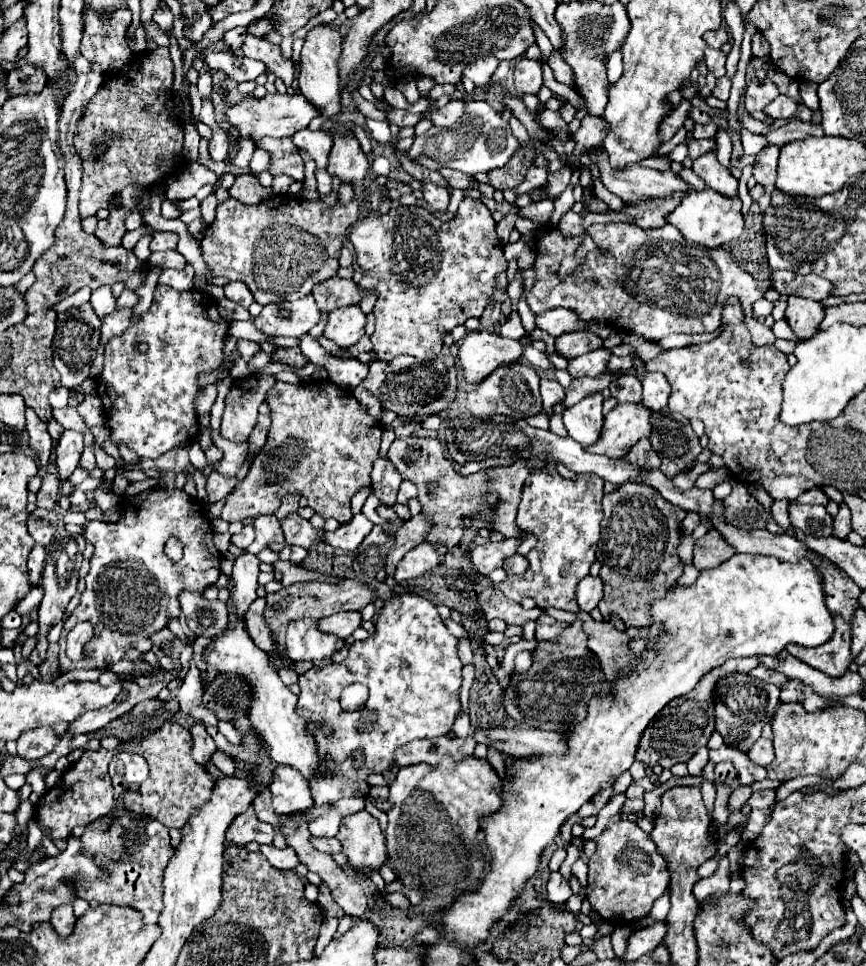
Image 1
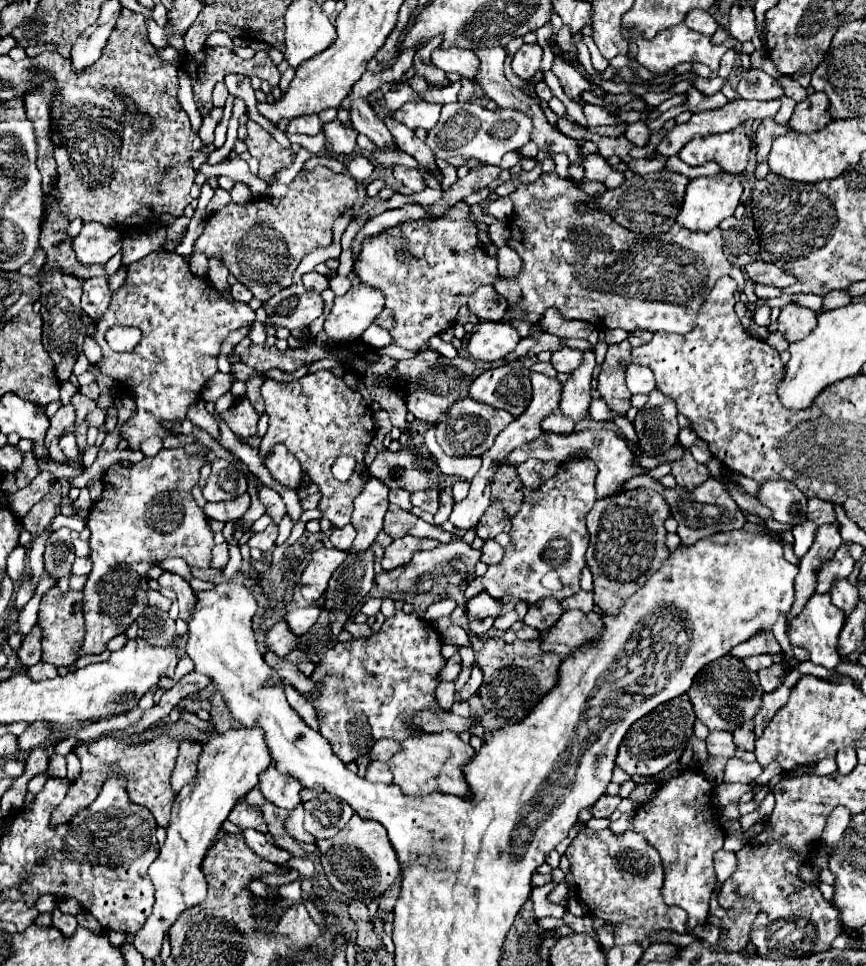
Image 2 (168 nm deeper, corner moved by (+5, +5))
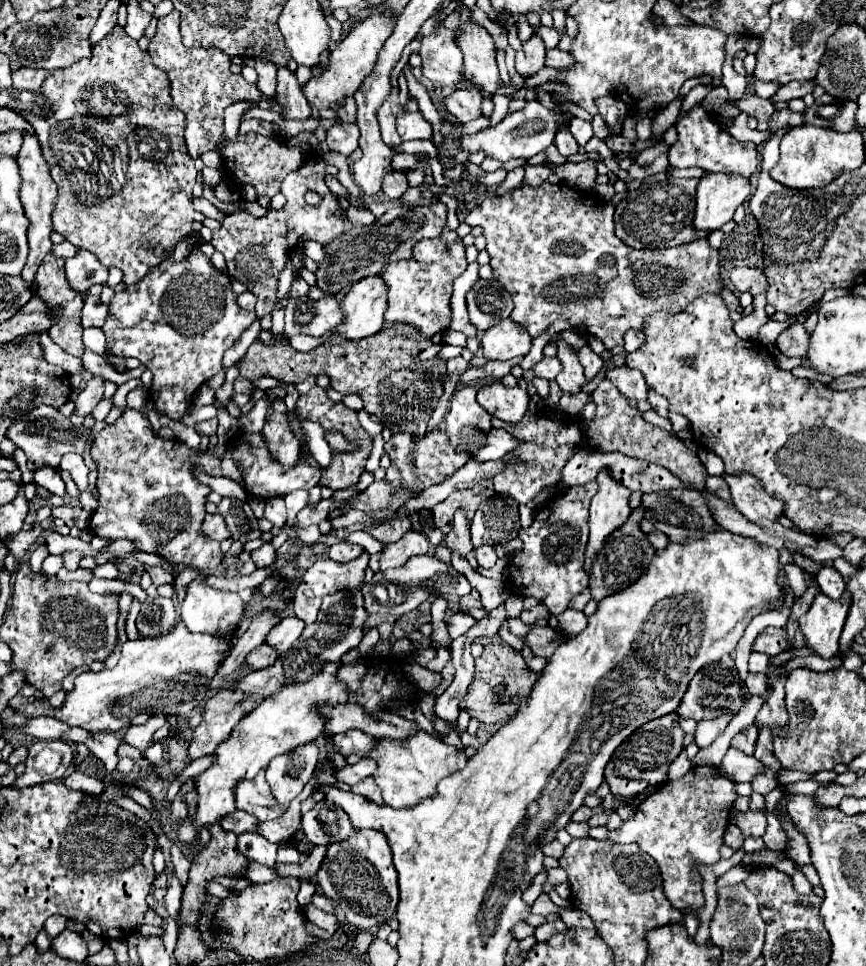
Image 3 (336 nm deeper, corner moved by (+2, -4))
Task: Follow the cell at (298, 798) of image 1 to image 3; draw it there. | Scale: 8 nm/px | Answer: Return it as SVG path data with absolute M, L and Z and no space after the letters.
M317 741L299 745L299 749L291 751L291 755L275 757L265 773L273 797L281 805L289 805L303 791L305 783L311 779L317 761L319 761Z

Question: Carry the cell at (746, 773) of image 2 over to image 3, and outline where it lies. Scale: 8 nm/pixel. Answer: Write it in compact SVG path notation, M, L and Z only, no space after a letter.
M693 767L689 769L689 773L685 777L681 777L679 781L669 781L665 783L655 795L651 795L649 799L645 799L635 815L625 821L619 829L609 831L609 839L615 843L637 843L641 851L645 851L647 855L651 855L655 859L655 863L659 865L661 877L663 877L663 893L669 899L669 903L673 907L679 909L691 909L697 911L699 907L703 907L703 893L701 893L701 875L697 871L697 865L703 861L707 865L717 863L719 857L719 847L723 845L723 833L729 825L729 813L731 807L737 799L737 793L733 791L733 781L727 777L721 777L717 773L717 769L713 767Z

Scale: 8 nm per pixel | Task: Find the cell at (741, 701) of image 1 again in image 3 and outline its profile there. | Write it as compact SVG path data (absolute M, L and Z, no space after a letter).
M729 655L723 657L723 661L715 661L715 665L705 665L703 669L699 669L699 673L695 673L691 683L687 685L687 693L683 695L683 701L679 703L677 713L681 717L691 717L695 721L715 719L725 713L735 715L741 709L741 705L745 705L745 697L741 697L739 683L733 679L737 679L737 671Z

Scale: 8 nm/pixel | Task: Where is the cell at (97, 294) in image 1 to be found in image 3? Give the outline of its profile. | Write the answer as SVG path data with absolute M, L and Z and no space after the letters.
M89 295L85 299L85 307L81 313L81 325L83 327L101 327L107 317L107 305L99 301L99 297Z

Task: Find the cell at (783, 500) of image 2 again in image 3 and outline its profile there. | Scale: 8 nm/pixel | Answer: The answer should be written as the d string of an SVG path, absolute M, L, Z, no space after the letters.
M723 473L723 479L729 485L733 505L751 521L759 519L777 519L777 515L783 515L783 503L769 497L759 481L753 475L727 475Z

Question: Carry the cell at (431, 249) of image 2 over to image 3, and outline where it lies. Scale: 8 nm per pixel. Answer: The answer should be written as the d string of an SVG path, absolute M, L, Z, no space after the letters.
M445 227L439 237L423 239L413 249L413 259L389 263L383 271L383 279L389 283L389 305L385 311L385 321L389 323L409 323L419 329L423 337L433 337L451 323L451 293L453 281L467 267L465 247L461 237Z

